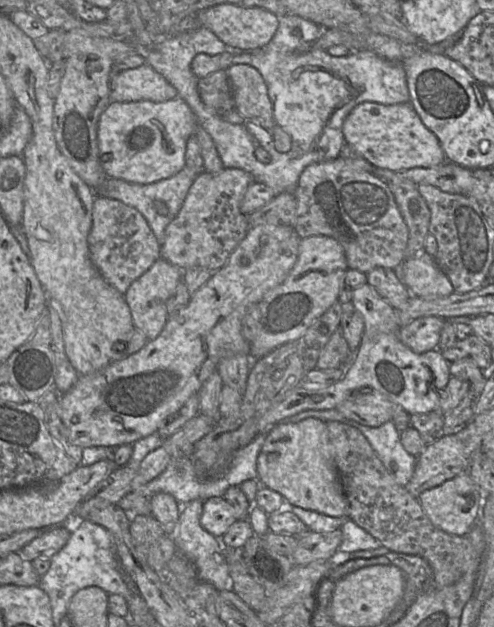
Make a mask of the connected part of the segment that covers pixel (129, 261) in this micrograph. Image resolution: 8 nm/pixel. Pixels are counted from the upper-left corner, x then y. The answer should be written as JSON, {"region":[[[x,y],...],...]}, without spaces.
{"region":[[[96,196],[93,203],[88,247],[93,265],[122,294],[161,258],[159,241],[144,216],[121,201],[101,196]]]}

